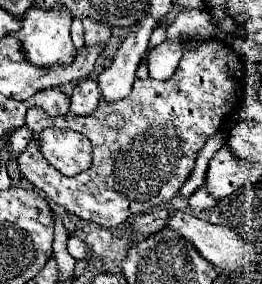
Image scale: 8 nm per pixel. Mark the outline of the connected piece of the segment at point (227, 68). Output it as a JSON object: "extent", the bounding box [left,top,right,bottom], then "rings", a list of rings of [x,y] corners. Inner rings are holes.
{"extent":[18,40,246,228],"rings":[[[220,40],[198,42],[196,50],[184,52],[184,56],[178,64],[178,70],[170,80],[166,80],[166,82],[156,82],[152,78],[136,80],[132,86],[132,92],[124,100],[120,100],[116,104],[104,104],[104,100],[102,100],[100,106],[96,108],[96,112],[92,112],[92,116],[74,118],[74,116],[66,114],[66,116],[52,118],[42,108],[30,108],[26,118],[28,118],[28,128],[32,132],[32,140],[30,140],[28,148],[18,156],[18,166],[20,166],[22,174],[38,190],[42,190],[50,200],[54,200],[64,210],[68,210],[84,220],[102,224],[104,228],[118,226],[118,224],[130,220],[130,216],[146,214],[154,206],[160,206],[164,200],[170,200],[172,196],[178,194],[180,186],[190,176],[190,172],[194,168],[194,160],[196,160],[198,152],[202,150],[202,146],[206,144],[206,140],[222,128],[226,116],[232,114],[232,110],[236,108],[238,98],[244,92],[244,80],[246,80],[244,62],[224,42],[220,42]],[[48,126],[82,132],[92,142],[94,154],[92,154],[92,164],[88,170],[84,170],[76,176],[64,176],[54,168],[44,168],[44,156],[40,154],[38,136]]]}

